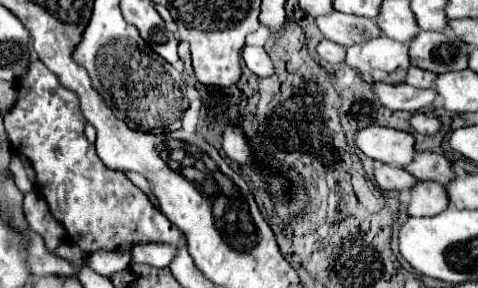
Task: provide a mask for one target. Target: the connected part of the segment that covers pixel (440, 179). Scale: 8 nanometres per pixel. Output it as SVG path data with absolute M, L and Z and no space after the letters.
M415 153L413 163L403 169L419 181L437 181L441 185L447 185L455 177L451 163L439 153Z

